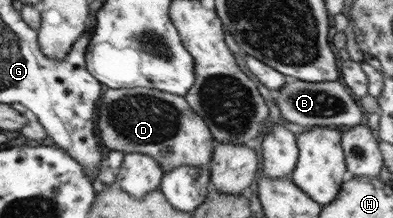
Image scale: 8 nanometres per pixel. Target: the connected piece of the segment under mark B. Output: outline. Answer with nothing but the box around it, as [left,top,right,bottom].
[272,77,367,129]

